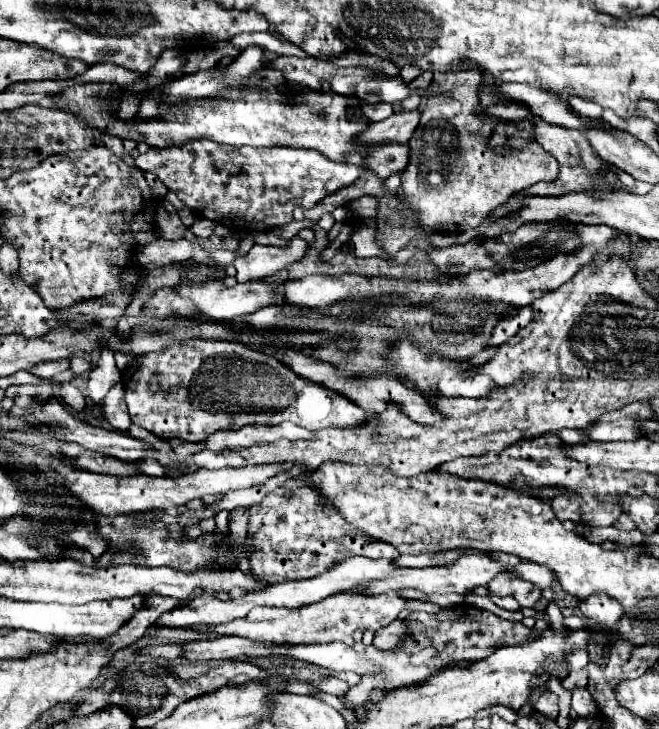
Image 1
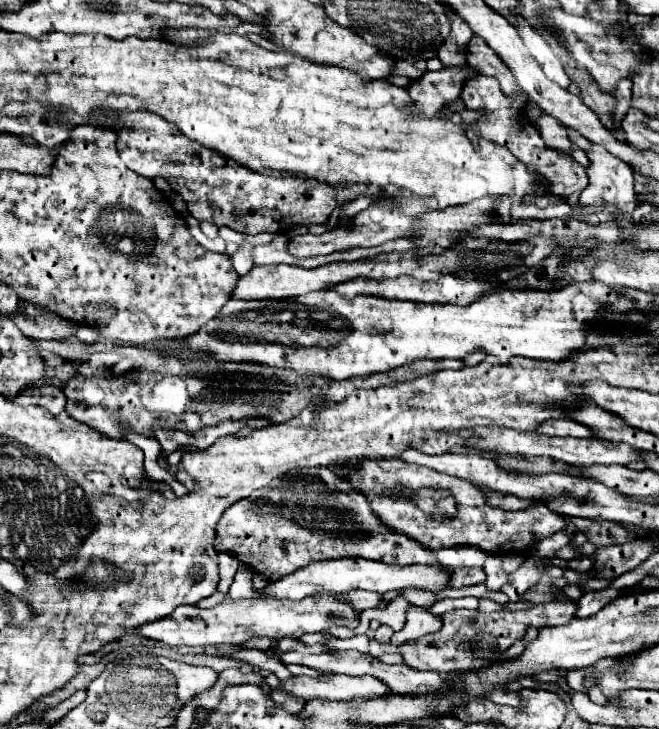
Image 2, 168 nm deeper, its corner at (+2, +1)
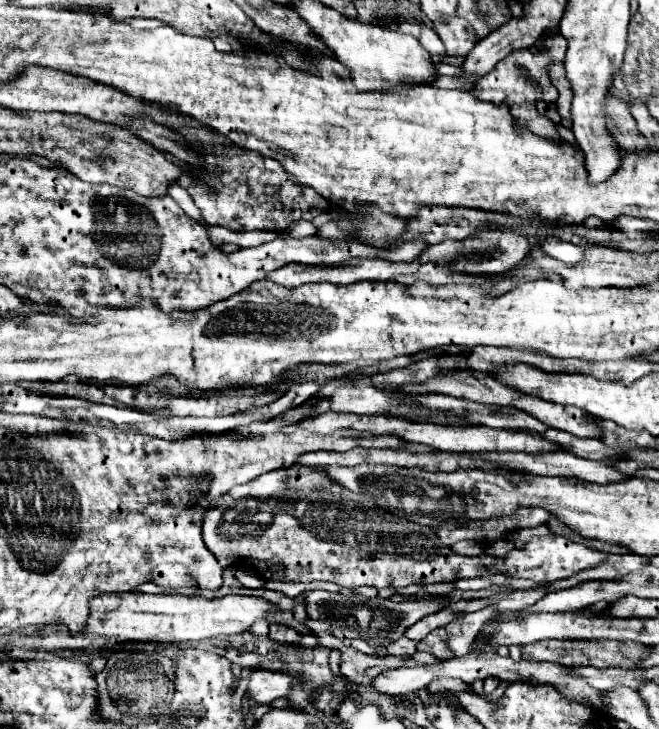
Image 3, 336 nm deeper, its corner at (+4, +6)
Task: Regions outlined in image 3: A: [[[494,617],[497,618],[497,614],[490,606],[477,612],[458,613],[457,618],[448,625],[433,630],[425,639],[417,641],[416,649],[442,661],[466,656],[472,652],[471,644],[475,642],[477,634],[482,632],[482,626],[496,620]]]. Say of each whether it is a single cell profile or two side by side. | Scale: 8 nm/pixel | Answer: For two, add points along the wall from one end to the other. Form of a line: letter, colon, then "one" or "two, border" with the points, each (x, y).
A: two, border (445, 627), (448, 635), (447, 645), (455, 656)

